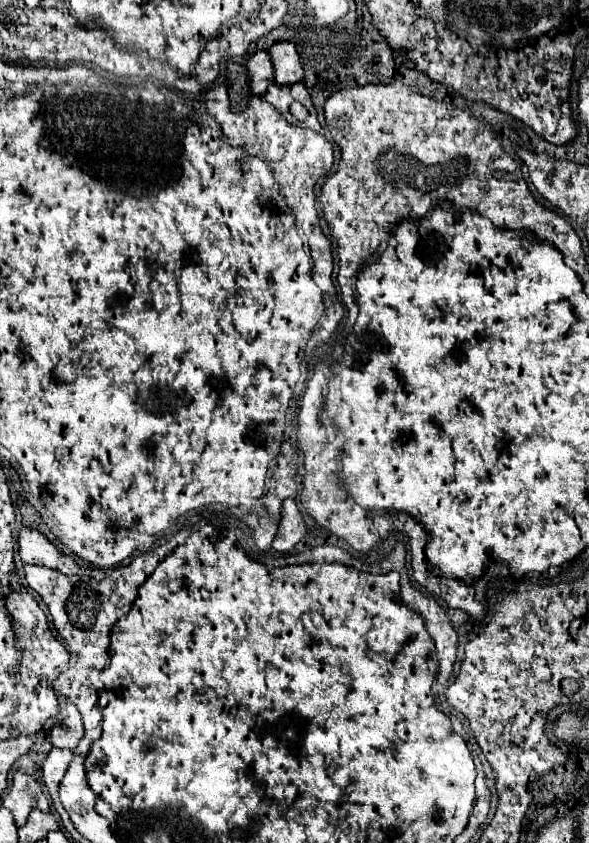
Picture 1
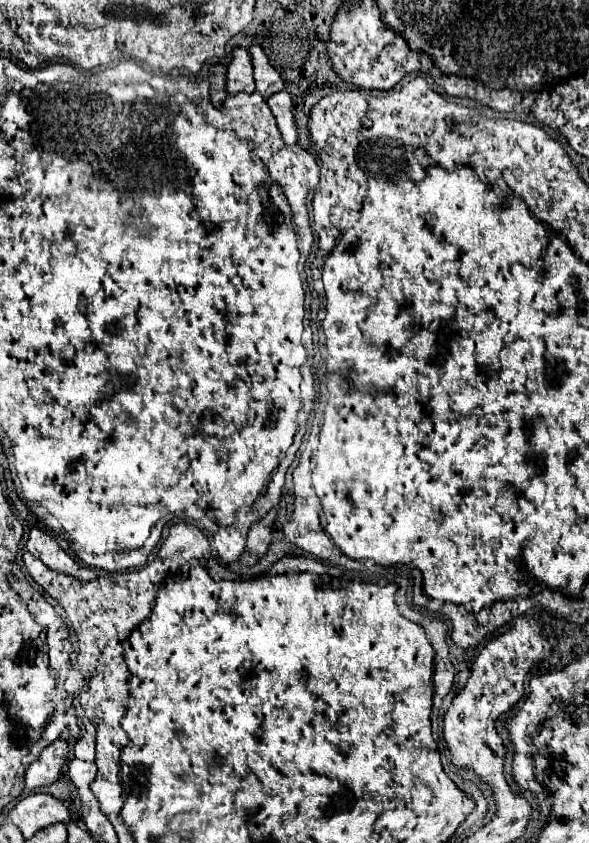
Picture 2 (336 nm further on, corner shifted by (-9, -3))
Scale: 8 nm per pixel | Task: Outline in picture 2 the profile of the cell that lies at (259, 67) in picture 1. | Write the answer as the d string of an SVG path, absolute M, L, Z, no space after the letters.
M243 47L233 49L233 59L227 67L227 95L235 93L253 93L255 81L253 81L253 67L249 51Z

